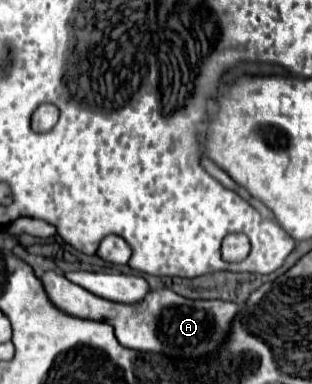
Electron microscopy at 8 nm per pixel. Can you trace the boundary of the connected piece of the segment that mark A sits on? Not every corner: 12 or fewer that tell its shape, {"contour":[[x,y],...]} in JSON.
{"contour":[[54,270],[50,302],[112,324],[138,352],[208,358],[226,344],[238,306],[168,288],[138,304],[92,296]]}

